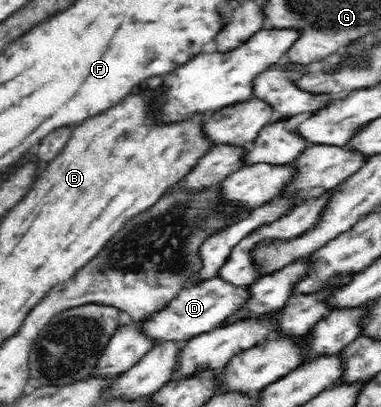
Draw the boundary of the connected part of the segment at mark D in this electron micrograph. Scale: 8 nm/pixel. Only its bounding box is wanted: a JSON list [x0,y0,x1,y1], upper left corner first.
[140,276,248,344]

